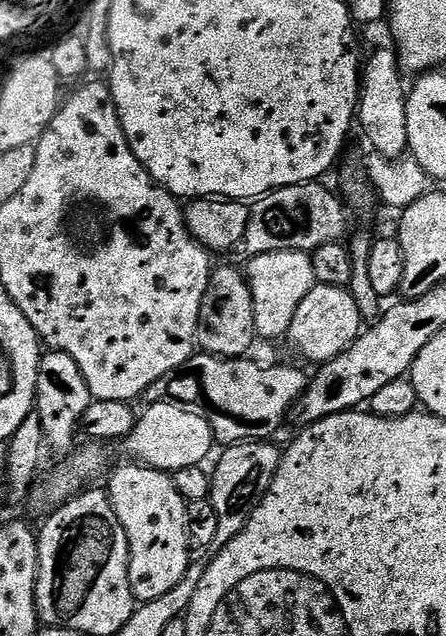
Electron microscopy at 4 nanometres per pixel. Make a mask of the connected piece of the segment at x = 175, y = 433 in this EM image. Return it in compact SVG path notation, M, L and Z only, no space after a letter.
M166 399L154 401L137 419L137 426L131 436L126 437L123 448L130 453L130 458L153 469L162 469L167 474L174 474L183 467L195 467L205 463L209 452L215 448L211 423L202 414L184 405L175 405Z

